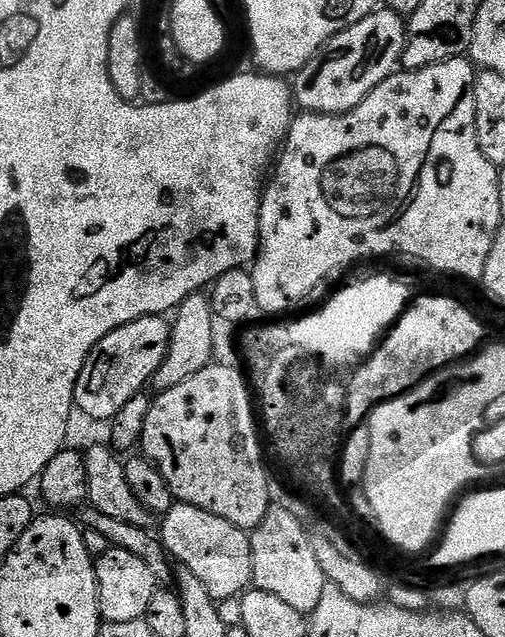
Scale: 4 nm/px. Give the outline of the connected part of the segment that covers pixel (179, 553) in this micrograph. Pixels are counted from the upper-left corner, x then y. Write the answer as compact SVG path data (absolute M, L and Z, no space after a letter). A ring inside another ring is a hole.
M176 503L173 506L173 509L164 517L164 526L158 529L158 536L164 542L164 548L177 562L180 560L180 563L183 563L189 569L193 569L204 580L205 587L217 603L231 597L241 596L252 585L251 536L234 523L230 523L210 511L200 509L196 505Z

